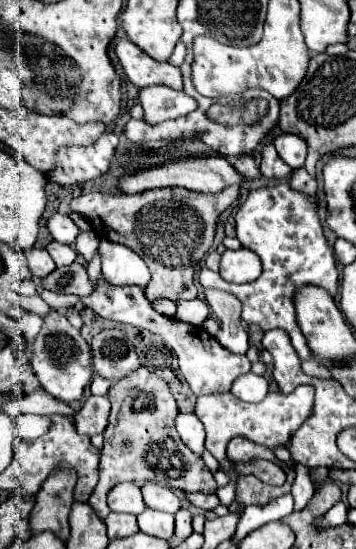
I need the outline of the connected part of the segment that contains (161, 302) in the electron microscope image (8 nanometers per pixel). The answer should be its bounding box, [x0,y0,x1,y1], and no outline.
[151,299,176,317]

